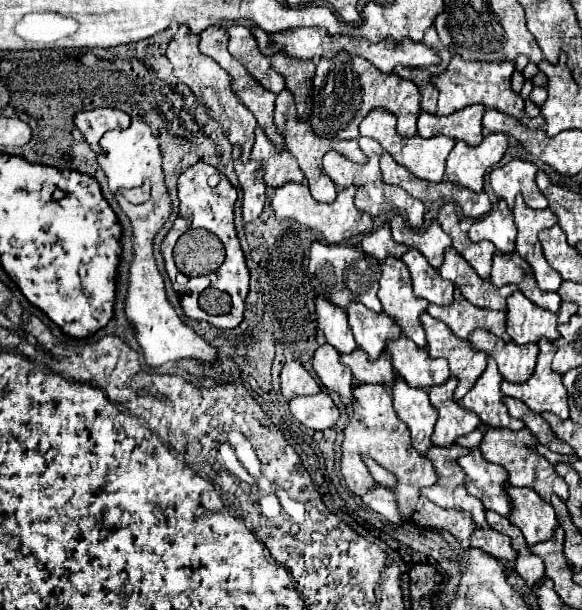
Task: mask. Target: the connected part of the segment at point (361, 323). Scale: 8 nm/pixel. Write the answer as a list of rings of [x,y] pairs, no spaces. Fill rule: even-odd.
[[[354,302],[348,310],[348,322],[354,332],[356,344],[368,354],[370,360],[376,360],[390,340],[396,340],[402,336],[400,326],[392,322],[384,312],[376,314],[368,310],[366,306],[360,306],[360,302]]]

